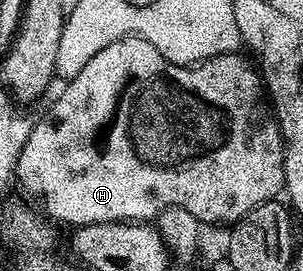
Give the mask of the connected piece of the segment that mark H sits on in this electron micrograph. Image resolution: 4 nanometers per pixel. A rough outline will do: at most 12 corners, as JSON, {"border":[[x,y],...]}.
{"border":[[125,37],[33,122],[69,227],[239,221],[286,183],[241,52]]}

